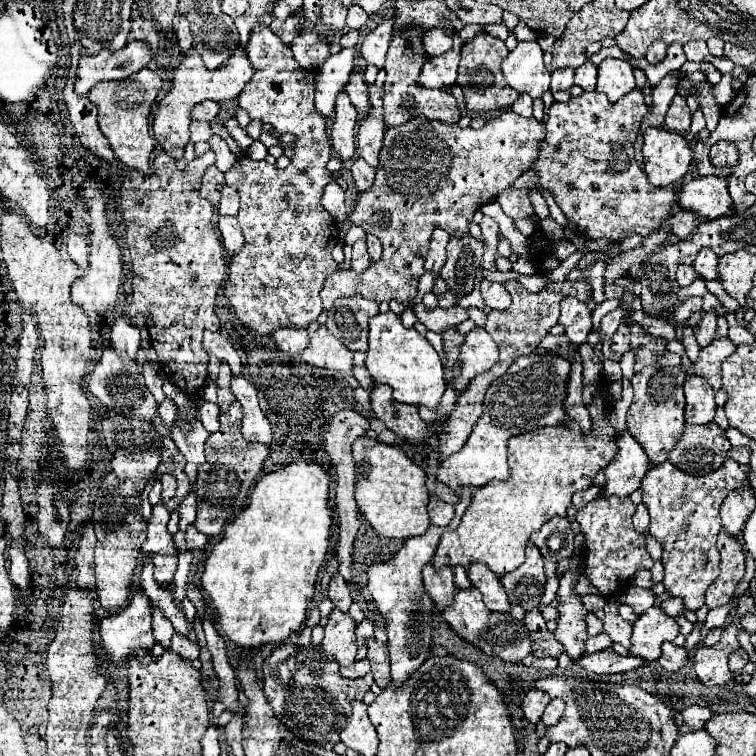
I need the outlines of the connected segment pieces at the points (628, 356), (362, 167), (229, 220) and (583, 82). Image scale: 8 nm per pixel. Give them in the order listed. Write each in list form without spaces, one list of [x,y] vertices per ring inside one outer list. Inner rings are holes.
[[[630,350],[622,356],[622,359],[620,361],[623,378],[631,380],[633,375],[635,374],[634,364],[635,364],[635,355]]]
[[[359,157],[351,165],[351,175],[353,175],[355,185],[357,185],[359,191],[367,191],[367,187],[371,187],[371,183],[375,181],[375,169]]]
[[[219,217],[219,231],[221,231],[221,237],[223,237],[225,249],[229,253],[237,255],[245,245],[245,239],[243,239],[243,233],[241,233],[237,219],[235,217]]]
[[[585,61],[579,69],[575,69],[575,85],[583,91],[593,91],[597,83],[597,67],[591,61]]]

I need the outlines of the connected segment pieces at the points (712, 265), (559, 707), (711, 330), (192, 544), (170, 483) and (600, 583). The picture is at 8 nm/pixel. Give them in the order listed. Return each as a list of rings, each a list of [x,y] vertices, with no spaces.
[[[701,249],[693,267],[703,279],[717,279],[717,255],[711,249]]]
[[[553,699],[553,701],[547,705],[547,709],[545,709],[545,713],[543,713],[541,721],[543,721],[547,727],[557,725],[557,723],[559,723],[559,719],[561,719],[561,715],[563,715],[563,709],[565,709],[563,699]]]
[[[713,311],[709,313],[703,313],[703,319],[695,329],[695,337],[699,341],[701,347],[707,347],[713,339],[715,339],[715,333],[717,333],[717,315]]]
[[[189,527],[189,529],[185,531],[185,535],[187,535],[187,549],[189,549],[189,551],[193,551],[193,549],[203,549],[205,543],[207,543],[207,537],[205,537],[203,533],[199,533],[195,527]]]
[[[161,475],[161,487],[163,487],[163,491],[161,491],[161,503],[173,499],[175,489],[177,489],[175,477],[173,477],[173,475]]]
[[[605,497],[587,503],[583,509],[577,509],[573,515],[569,513],[569,521],[577,521],[579,529],[585,537],[585,555],[583,555],[583,575],[591,581],[591,585],[599,591],[599,595],[609,597],[615,595],[639,569],[651,569],[653,559],[645,549],[645,537],[635,531],[631,517],[635,513],[635,505],[629,497]]]

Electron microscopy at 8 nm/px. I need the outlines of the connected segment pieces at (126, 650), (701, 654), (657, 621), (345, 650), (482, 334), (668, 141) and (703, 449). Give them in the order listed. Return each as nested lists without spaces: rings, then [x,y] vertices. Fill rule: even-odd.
[[[143,591],[131,595],[131,603],[121,611],[107,615],[99,623],[101,647],[115,663],[125,661],[135,649],[151,649],[157,641],[153,637],[151,613],[153,607]]]
[[[741,597],[737,603],[737,611],[735,611],[735,619],[729,627],[725,627],[719,643],[715,647],[699,647],[693,655],[695,659],[695,671],[697,677],[703,685],[725,685],[731,679],[731,671],[727,667],[727,659],[729,655],[739,649],[737,643],[737,631],[741,629],[741,615],[743,611],[747,611],[747,597]]]
[[[661,607],[647,609],[633,627],[629,655],[655,661],[661,655],[661,643],[673,641],[679,635],[679,625],[673,617],[667,617]]]
[[[333,609],[329,615],[329,623],[325,627],[323,649],[339,663],[349,665],[355,661],[357,643],[355,643],[355,621],[349,613]]]
[[[477,327],[471,333],[467,333],[461,357],[463,357],[463,361],[459,363],[461,375],[449,383],[459,391],[463,391],[475,375],[489,371],[497,363],[499,359],[497,343],[485,329]]]
[[[659,127],[645,131],[643,159],[649,181],[657,187],[665,187],[683,179],[693,159],[693,151],[683,135]]]
[[[715,423],[685,425],[683,435],[669,453],[669,461],[689,475],[707,475],[723,465],[729,449],[725,429]]]

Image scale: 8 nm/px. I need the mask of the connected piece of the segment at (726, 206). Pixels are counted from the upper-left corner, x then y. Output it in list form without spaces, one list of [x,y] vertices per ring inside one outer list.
[[[699,177],[685,181],[679,187],[677,205],[703,215],[705,219],[719,219],[733,213],[731,197],[723,177]]]

